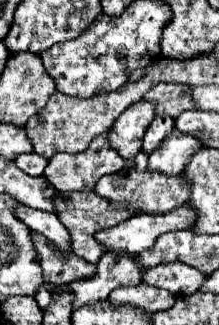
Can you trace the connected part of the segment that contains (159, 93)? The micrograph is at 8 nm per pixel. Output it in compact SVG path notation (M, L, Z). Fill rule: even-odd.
M157 83L151 87L139 101L149 101L155 105L155 115L169 115L179 117L183 109L193 109L191 93L187 93L189 85L179 83Z

